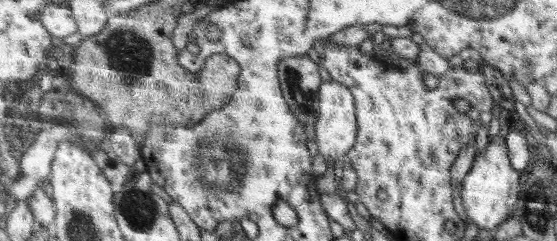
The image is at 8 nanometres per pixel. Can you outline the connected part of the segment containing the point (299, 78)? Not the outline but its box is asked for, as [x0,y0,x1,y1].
[276,55,323,124]

